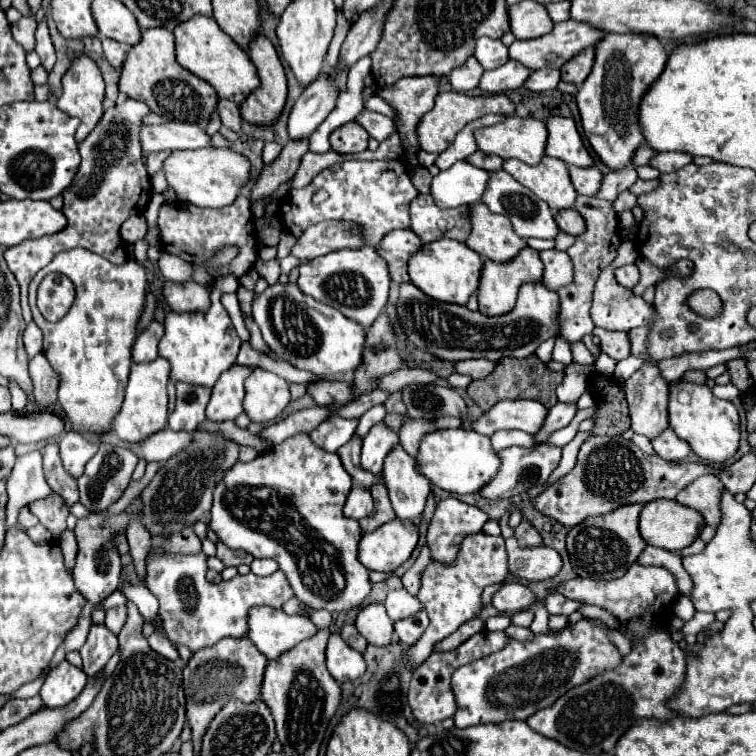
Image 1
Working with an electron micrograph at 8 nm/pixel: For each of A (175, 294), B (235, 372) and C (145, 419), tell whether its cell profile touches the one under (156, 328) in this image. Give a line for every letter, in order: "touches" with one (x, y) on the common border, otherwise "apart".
A: apart
B: apart
C: touches (145, 362)

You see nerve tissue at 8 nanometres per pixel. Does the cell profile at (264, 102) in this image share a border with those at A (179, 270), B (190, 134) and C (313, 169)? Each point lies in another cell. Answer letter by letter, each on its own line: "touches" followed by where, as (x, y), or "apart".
A: apart
B: apart
C: apart

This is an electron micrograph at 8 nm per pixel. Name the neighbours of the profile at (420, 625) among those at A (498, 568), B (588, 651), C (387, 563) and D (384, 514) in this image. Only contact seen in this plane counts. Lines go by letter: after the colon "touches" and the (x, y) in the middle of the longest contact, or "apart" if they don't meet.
A: touches (424, 630)
B: apart
C: apart
D: apart

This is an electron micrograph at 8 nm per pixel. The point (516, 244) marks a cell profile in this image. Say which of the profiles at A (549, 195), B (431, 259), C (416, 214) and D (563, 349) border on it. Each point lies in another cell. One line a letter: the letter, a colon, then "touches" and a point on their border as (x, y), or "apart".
A: apart
B: touches (473, 250)
C: touches (469, 223)
D: apart

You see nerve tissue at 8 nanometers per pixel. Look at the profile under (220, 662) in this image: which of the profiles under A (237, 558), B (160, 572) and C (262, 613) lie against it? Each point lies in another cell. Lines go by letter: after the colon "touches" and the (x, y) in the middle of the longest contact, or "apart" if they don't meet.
A: apart
B: touches (219, 641)
C: touches (258, 648)

